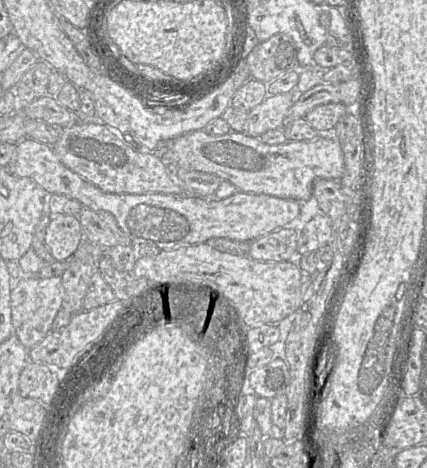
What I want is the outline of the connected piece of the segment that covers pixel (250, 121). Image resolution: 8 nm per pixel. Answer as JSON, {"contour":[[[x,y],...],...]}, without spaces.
{"contour":[[[295,92],[268,95],[265,100],[247,113],[246,134],[259,137],[268,130],[280,128],[288,115],[288,111],[295,102]]]}

